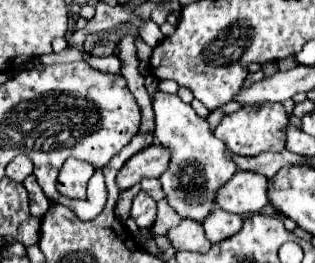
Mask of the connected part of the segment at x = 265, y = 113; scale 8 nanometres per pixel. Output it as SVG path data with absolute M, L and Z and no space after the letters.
M265 104L261 108L241 108L233 114L227 114L213 134L223 140L229 152L237 156L257 156L261 152L281 152L285 150L285 124L289 124L289 116L281 104Z

